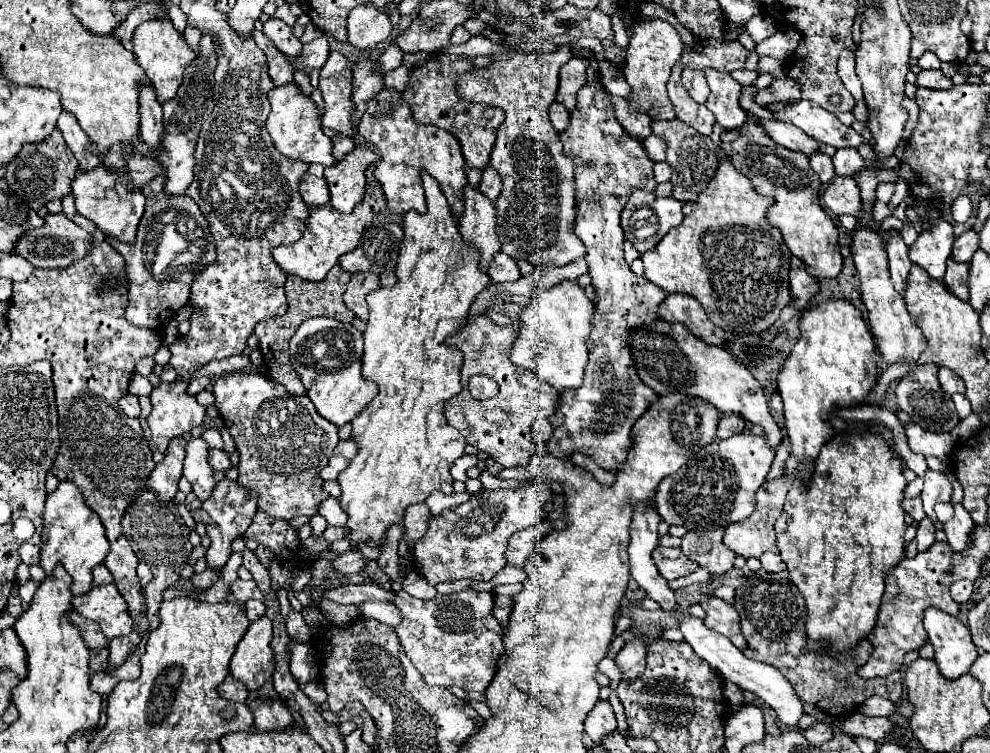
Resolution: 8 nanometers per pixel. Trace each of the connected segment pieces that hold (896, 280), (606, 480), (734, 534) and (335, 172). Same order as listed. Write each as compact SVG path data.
M890 238L886 244L888 250L888 260L890 260L890 276L892 276L892 284L894 288L902 294L904 292L904 280L910 272L910 258L908 258L908 246L904 244L904 240L898 238Z
M574 452L574 454L570 456L570 460L572 460L572 462L578 462L578 466L586 466L586 468L596 476L596 480L598 480L600 484L612 484L612 482L614 482L614 474L608 472L608 470L604 470L602 466L598 466L598 464L594 462L594 458L584 456L582 452Z
M790 455L784 466L784 474L780 478L774 478L774 480L768 480L760 486L758 494L756 494L756 510L750 518L742 520L742 522L734 522L726 528L726 534L724 534L724 544L728 548L732 548L736 554L744 556L744 558L760 558L764 552L778 552L778 546L776 546L776 538L774 538L774 524L782 512L782 506L784 506L784 500L786 500L786 494L788 490L794 486L794 482L803 482L802 488L807 488L808 480L812 472L812 464L798 464L796 458Z
M370 148L352 150L342 162L324 170L324 178L330 190L330 204L344 214L350 214L366 192L366 168L376 160L376 152Z

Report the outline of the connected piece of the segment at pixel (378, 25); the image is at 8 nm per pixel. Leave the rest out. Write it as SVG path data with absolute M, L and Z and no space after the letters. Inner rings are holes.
M356 6L348 18L348 40L360 50L376 48L388 38L392 24L388 14L382 14L376 6Z

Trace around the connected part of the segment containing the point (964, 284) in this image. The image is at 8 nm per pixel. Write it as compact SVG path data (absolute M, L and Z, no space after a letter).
M948 258L948 270L942 282L954 292L958 298L968 300L968 276L970 276L970 264L968 262L956 262L954 258Z

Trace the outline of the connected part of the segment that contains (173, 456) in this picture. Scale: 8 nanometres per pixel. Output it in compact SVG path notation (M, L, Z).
M174 438L166 450L166 456L148 476L148 490L162 502L172 502L178 492L178 480L182 478L182 462L186 456L186 440Z

